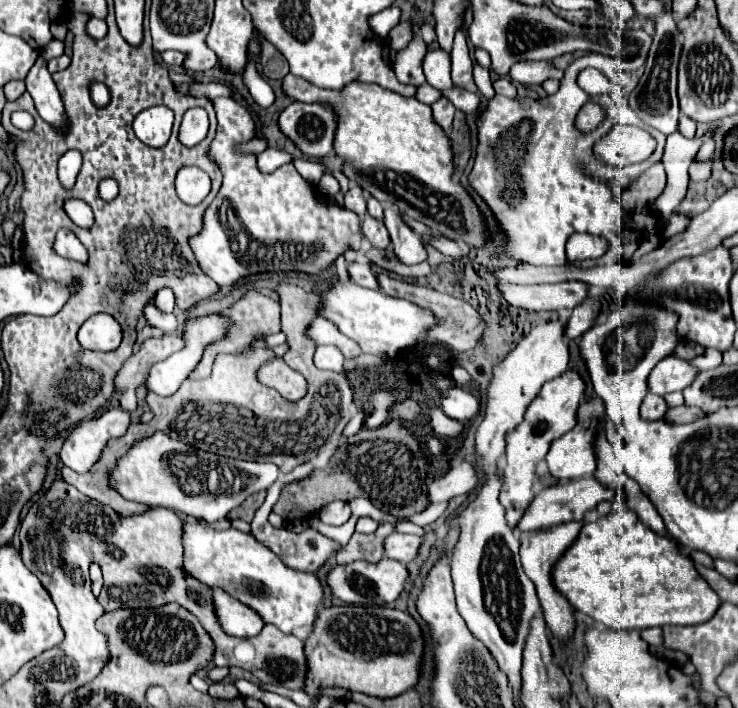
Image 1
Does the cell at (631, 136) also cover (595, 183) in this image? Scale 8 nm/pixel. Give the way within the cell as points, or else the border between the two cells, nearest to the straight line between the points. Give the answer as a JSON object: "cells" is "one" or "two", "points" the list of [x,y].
{"cells":"two","points":[[612,167],[602,164],[596,158],[592,148],[614,126]]}

